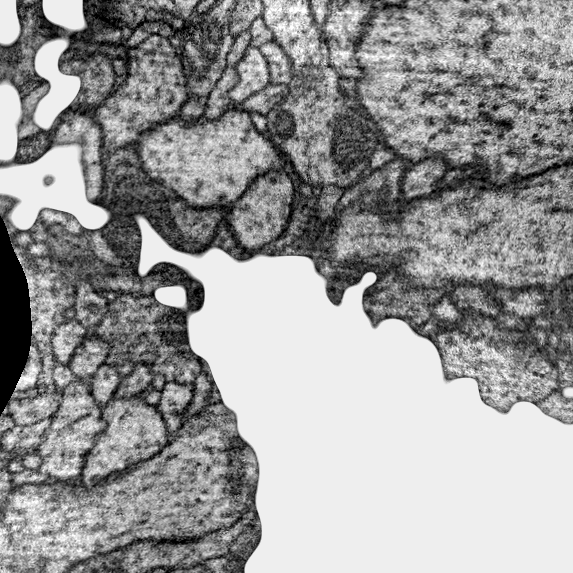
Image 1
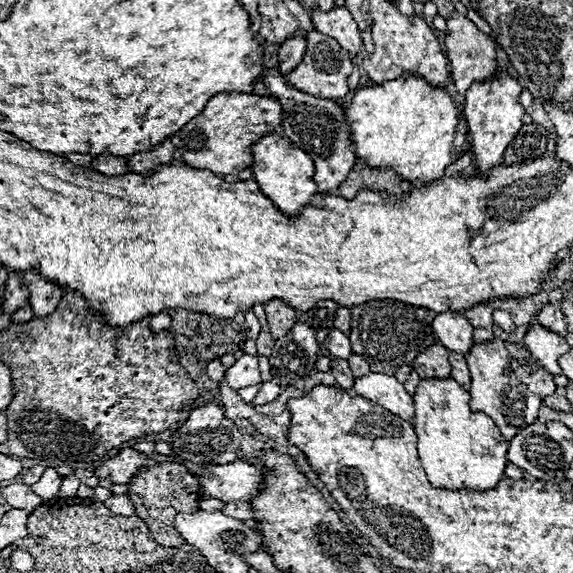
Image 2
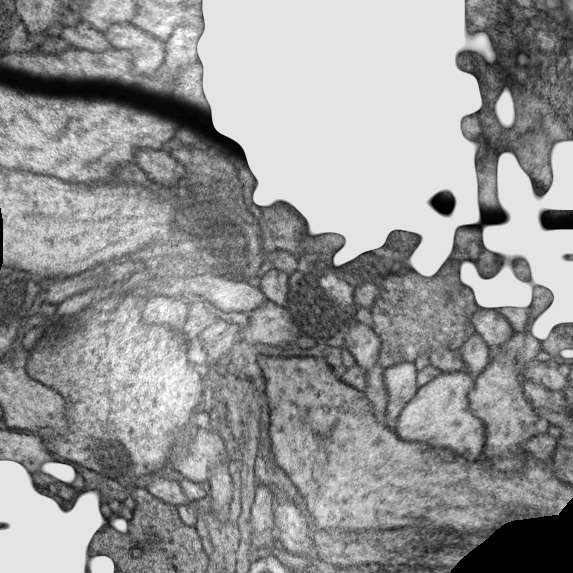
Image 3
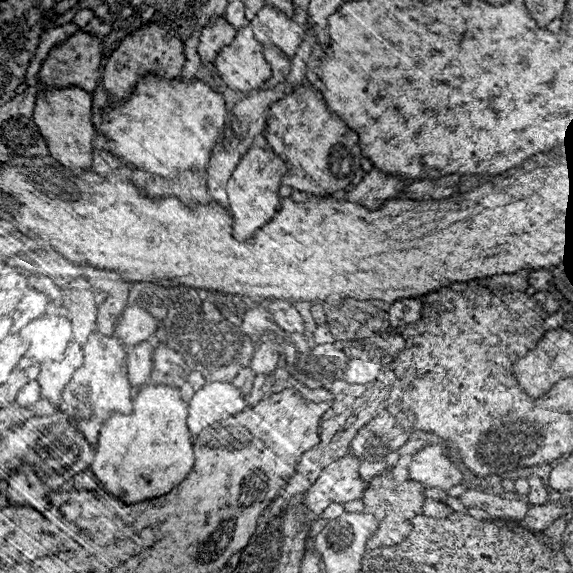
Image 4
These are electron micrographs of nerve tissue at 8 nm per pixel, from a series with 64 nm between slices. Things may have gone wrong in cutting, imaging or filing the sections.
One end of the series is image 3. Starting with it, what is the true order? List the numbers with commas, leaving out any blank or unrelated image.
3, 1, 4, 2

